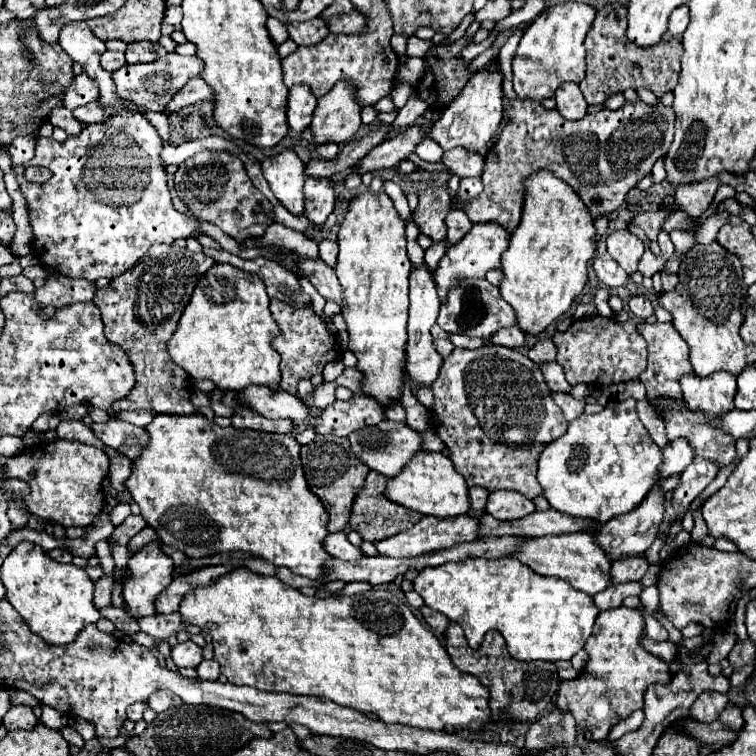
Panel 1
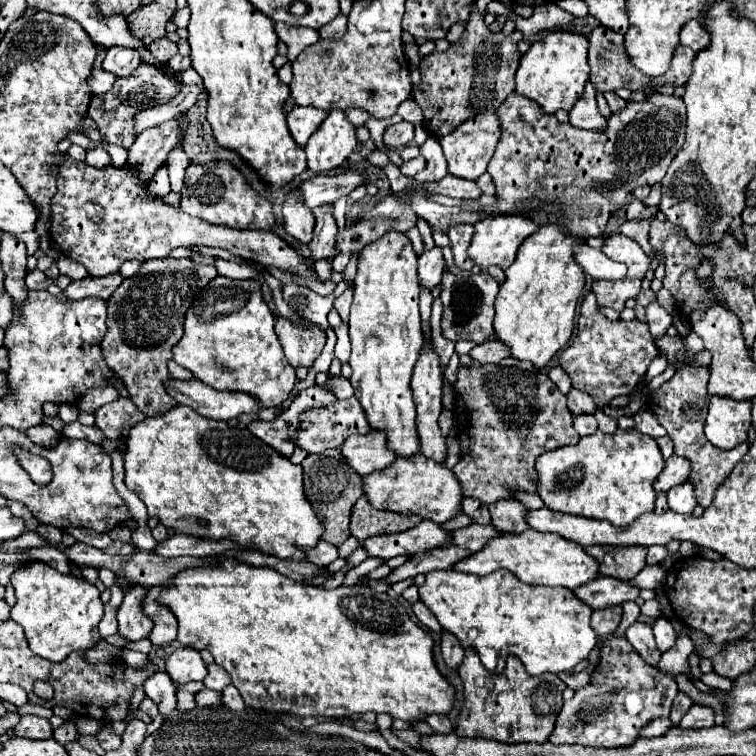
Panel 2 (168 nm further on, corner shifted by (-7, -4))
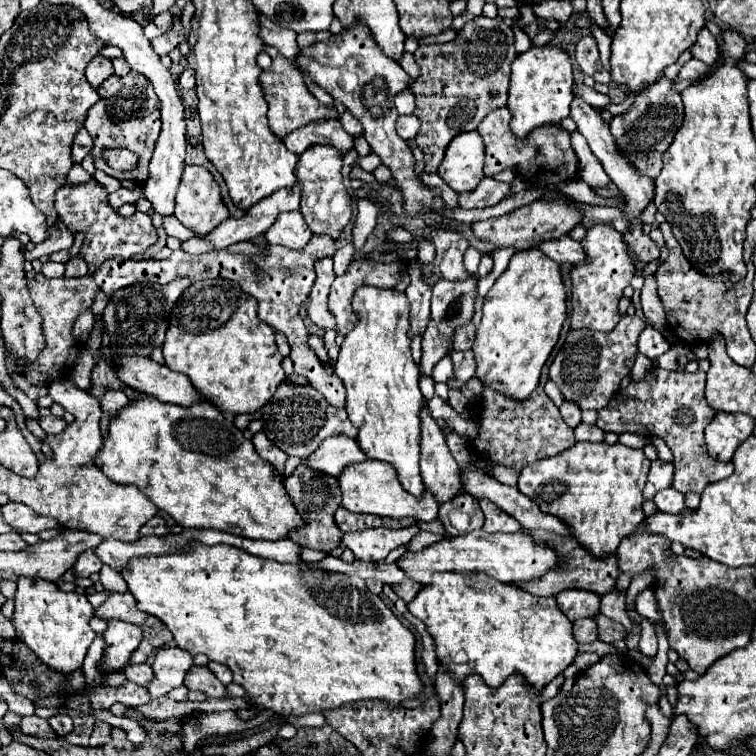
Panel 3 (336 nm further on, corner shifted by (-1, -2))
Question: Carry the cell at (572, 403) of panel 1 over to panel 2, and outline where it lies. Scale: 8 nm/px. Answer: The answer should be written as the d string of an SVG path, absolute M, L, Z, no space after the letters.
M581 414L581 416L575 416L573 422L575 422L575 430L579 432L579 436L591 436L597 432L597 420L593 416Z

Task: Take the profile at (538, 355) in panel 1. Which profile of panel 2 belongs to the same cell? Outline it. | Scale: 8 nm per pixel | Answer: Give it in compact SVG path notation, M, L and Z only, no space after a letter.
M555 366L555 368L551 368L547 376L551 378L551 382L553 382L555 386L559 386L559 390L561 390L563 394L567 394L567 392L571 390L571 382L569 382L569 376L567 376L567 374L561 370L561 366Z

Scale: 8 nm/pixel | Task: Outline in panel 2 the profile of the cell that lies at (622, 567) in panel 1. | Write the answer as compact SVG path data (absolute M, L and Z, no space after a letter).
M595 578L595 582L587 582L585 586L579 586L573 590L581 602L585 602L593 610L609 608L623 604L627 600L637 600L639 590L633 588L629 582L621 582L617 578Z

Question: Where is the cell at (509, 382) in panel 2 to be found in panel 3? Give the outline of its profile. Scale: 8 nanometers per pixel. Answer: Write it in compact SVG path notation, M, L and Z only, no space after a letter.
M483 386L477 410L477 422L479 422L479 434L473 440L475 450L483 448L485 460L515 468L517 472L521 472L527 464L533 464L541 458L557 456L559 452L575 444L573 430L565 424L565 420L559 414L559 408L543 392L541 386L531 394L531 398L525 400L515 400L511 396L495 392L489 386Z

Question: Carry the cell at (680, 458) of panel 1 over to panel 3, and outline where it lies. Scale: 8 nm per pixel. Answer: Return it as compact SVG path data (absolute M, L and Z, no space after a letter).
M655 460L651 464L649 476L647 476L647 484L643 488L643 498L645 500L653 500L653 496L663 490L669 488L673 480L673 464L671 462L663 462L663 460Z

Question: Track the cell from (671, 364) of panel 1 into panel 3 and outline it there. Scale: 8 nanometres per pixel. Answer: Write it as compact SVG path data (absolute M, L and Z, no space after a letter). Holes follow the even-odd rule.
M654 368L641 382L631 382L621 392L617 392L607 408L599 410L597 426L615 434L635 432L641 436L661 436L673 452L675 476L673 488L687 494L703 494L705 486L717 480L731 476L733 464L715 460L707 454L703 430L709 418L715 416L715 410L705 400L705 372L697 370L695 374L686 371L667 371ZM669 374L669 376L665 376Z

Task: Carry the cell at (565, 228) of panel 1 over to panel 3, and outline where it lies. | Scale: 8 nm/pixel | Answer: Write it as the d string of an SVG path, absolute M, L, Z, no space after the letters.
M539 248L515 252L507 270L485 296L483 320L473 344L477 376L497 392L527 398L539 384L539 374L567 320L567 292L561 266Z

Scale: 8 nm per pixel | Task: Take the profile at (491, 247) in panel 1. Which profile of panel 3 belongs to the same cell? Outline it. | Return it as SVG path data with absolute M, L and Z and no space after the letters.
M535 200L527 206L521 206L509 214L503 214L499 218L489 218L489 220L481 220L481 222L473 222L473 234L487 244L493 244L495 248L507 248L513 246L517 250L527 250L533 246L539 246L541 242L549 242L549 240L557 240L561 236L565 236L573 226L577 226L581 222L581 214L567 206L563 200Z

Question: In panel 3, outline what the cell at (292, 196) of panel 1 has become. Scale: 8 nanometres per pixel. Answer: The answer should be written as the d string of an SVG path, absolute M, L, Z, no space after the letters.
M303 214L277 216L275 224L265 232L265 238L269 240L269 244L279 244L293 250L301 250L311 236L313 234L305 224Z

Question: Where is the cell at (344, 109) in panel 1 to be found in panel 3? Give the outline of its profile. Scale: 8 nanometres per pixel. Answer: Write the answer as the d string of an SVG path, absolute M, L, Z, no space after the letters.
M315 144L307 148L297 162L297 180L303 188L301 214L313 234L339 236L351 218L351 196L341 178L343 152L327 144Z

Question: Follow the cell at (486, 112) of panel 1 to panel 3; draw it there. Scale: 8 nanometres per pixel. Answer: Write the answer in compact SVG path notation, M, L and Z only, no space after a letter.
M477 130L463 132L449 142L437 172L455 192L467 192L483 178L483 160L485 146L481 134Z

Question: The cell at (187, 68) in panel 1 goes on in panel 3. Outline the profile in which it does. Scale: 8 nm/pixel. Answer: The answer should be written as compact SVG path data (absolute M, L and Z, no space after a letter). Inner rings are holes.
M133 70L127 76L115 76L115 74L109 76L99 86L97 92L99 92L101 100L89 108L87 118L85 118L85 128L91 134L93 142L95 142L95 146L91 150L91 154L95 158L95 166L118 180L127 179L133 182L147 180L149 176L149 158L151 158L155 140L157 140L159 130L161 130L161 118L159 116L149 116L153 110L159 108L157 94L153 92L147 78L139 72L133 72ZM113 148L127 148L127 150L135 152L139 156L138 167L131 172L113 170L107 164L107 160L101 156L103 150L113 150Z

